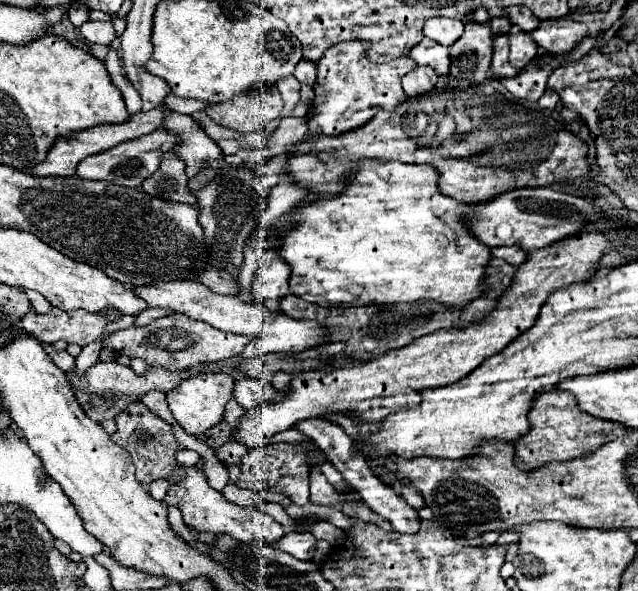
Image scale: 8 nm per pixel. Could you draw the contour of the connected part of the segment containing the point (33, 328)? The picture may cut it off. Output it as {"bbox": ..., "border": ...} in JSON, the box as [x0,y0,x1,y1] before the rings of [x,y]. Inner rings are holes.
{"bbox":[19,307,119,347],"border":[[[53,307],[49,315],[37,315],[35,311],[29,311],[19,321],[19,327],[45,343],[55,343],[59,339],[65,339],[67,343],[77,343],[85,347],[91,341],[103,337],[105,325],[117,319],[119,319],[119,313],[111,309],[105,315],[93,315],[87,311],[65,313]]]}

